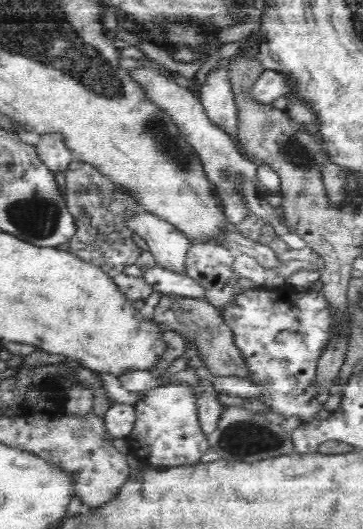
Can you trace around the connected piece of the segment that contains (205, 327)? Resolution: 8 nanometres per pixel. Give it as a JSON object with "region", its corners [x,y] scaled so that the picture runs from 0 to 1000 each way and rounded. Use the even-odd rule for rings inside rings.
{"region":[[[444,554],[441,569],[424,582],[424,595],[433,607],[457,612],[477,626],[515,635],[521,643],[543,648],[554,682],[590,713],[683,715],[689,711],[683,690],[669,679],[664,664],[647,654],[642,626],[614,607],[609,590],[567,567]]]}

